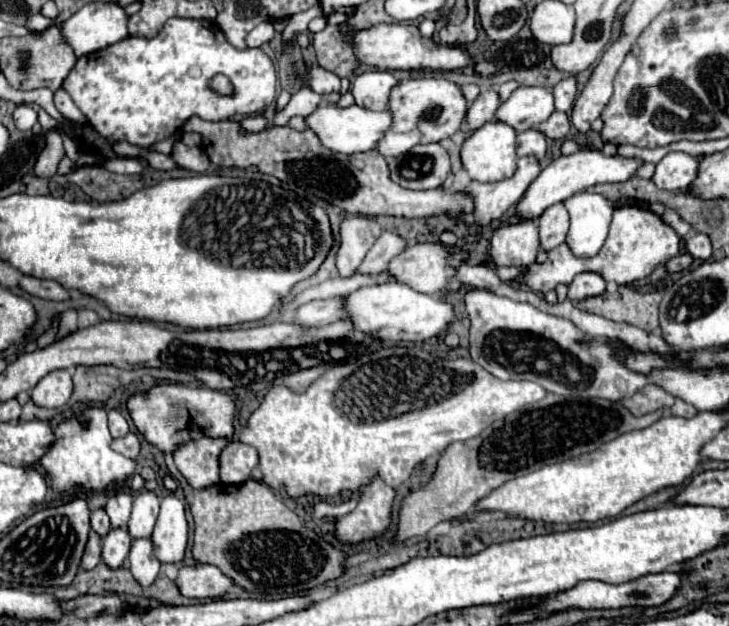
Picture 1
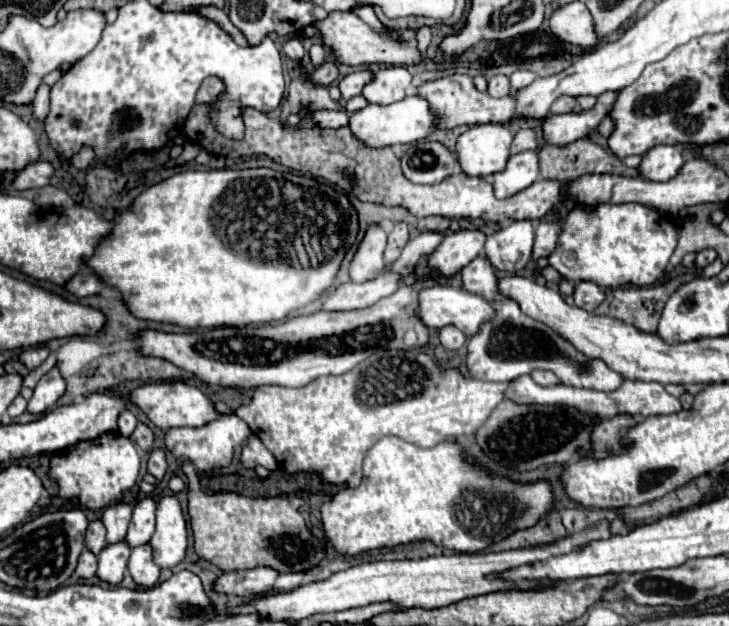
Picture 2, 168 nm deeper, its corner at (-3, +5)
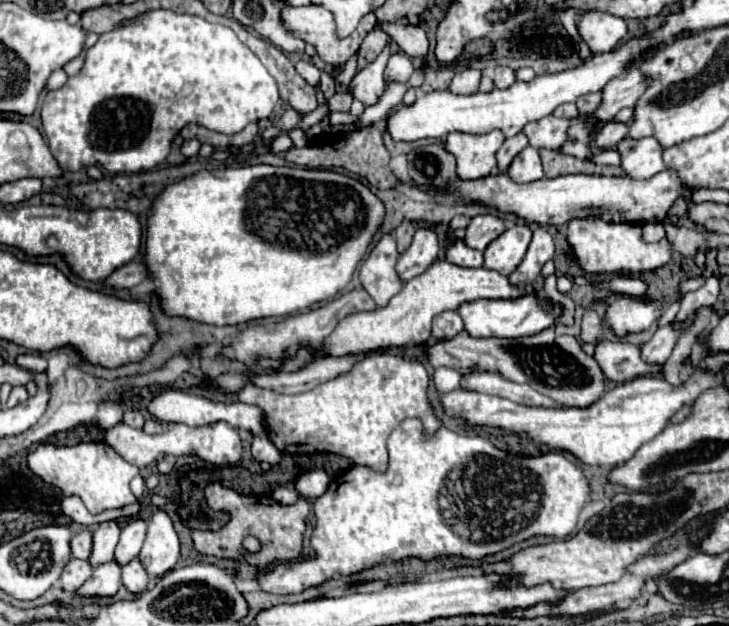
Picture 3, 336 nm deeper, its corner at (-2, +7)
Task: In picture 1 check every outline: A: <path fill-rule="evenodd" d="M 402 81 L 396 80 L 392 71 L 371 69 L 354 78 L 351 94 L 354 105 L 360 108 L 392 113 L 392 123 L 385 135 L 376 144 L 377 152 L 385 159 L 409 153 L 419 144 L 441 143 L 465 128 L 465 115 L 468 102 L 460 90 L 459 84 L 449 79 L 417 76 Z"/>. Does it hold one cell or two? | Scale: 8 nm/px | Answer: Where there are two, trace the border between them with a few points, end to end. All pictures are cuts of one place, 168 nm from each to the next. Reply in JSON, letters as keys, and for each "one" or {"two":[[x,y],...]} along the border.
{"A":{"two":[[398,81],[389,91],[387,98],[388,108]]}}

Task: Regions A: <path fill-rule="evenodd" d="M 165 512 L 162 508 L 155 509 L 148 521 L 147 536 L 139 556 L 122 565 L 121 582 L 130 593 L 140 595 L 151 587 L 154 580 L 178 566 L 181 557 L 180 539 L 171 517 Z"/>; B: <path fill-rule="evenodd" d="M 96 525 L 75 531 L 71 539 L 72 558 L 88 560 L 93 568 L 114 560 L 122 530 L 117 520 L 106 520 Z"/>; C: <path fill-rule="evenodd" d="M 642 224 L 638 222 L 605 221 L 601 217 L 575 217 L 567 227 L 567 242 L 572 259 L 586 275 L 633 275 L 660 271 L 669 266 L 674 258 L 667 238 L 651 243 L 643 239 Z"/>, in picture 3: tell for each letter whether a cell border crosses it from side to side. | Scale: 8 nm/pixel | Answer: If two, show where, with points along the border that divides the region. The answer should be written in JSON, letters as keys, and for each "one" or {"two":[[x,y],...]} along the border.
{"A":{"two":[[138,556],[142,566],[153,580]]},"B":{"two":[[91,528],[92,548],[88,560]]},"C":"one"}

